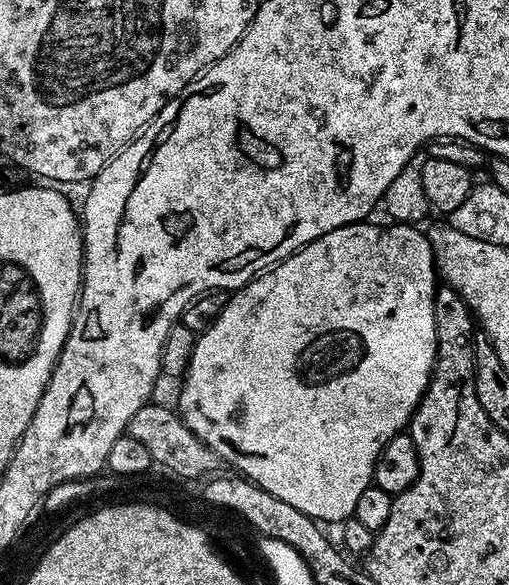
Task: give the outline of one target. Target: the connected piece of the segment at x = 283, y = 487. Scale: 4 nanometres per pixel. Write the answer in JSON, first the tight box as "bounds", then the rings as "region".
{"bounds":[179,220,439,524],"region":[[[366,220],[335,228],[335,232],[319,236],[276,266],[270,266],[268,270],[252,278],[241,289],[232,291],[228,304],[223,312],[219,312],[219,320],[215,320],[215,324],[211,324],[211,328],[207,328],[198,337],[191,364],[180,383],[179,413],[187,428],[191,428],[191,432],[195,432],[195,436],[199,436],[203,444],[210,446],[222,463],[230,462],[240,477],[256,482],[259,488],[271,492],[271,496],[291,504],[291,508],[299,508],[299,512],[321,524],[341,524],[345,519],[353,517],[355,503],[372,483],[379,452],[385,447],[387,440],[408,427],[429,386],[433,364],[437,360],[435,296],[439,289],[439,275],[437,266],[433,263],[429,235],[416,225],[372,226],[371,223],[372,221]]]}

